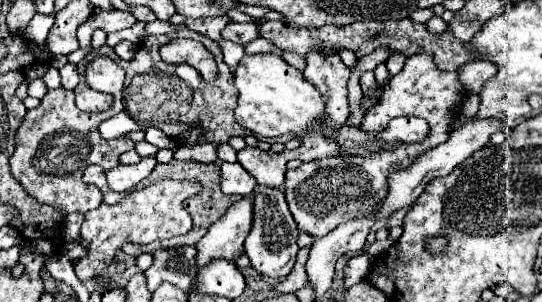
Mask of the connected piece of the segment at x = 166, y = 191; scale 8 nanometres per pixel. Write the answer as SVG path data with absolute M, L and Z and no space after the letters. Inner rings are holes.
M158 180L142 190L132 190L118 204L102 204L100 208L84 216L80 238L86 242L86 256L74 260L76 276L84 282L106 274L116 262L116 252L126 244L150 244L162 238L174 238L186 234L192 228L190 214L182 208L184 198L200 192L198 180Z

